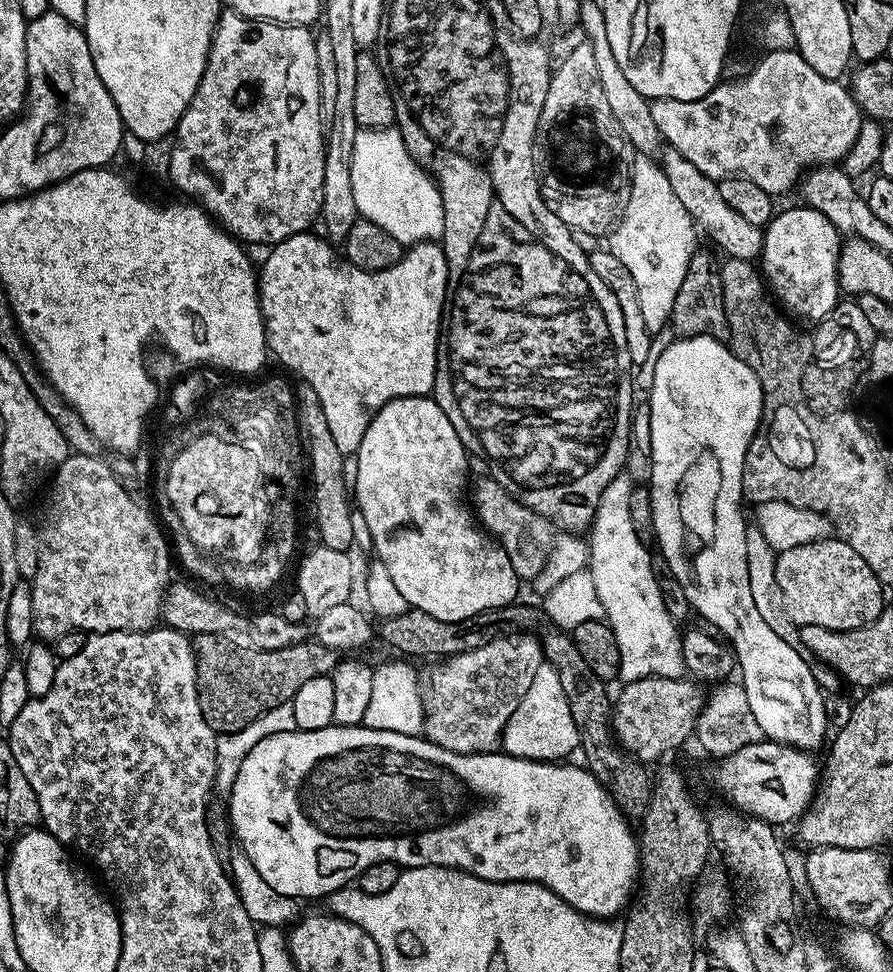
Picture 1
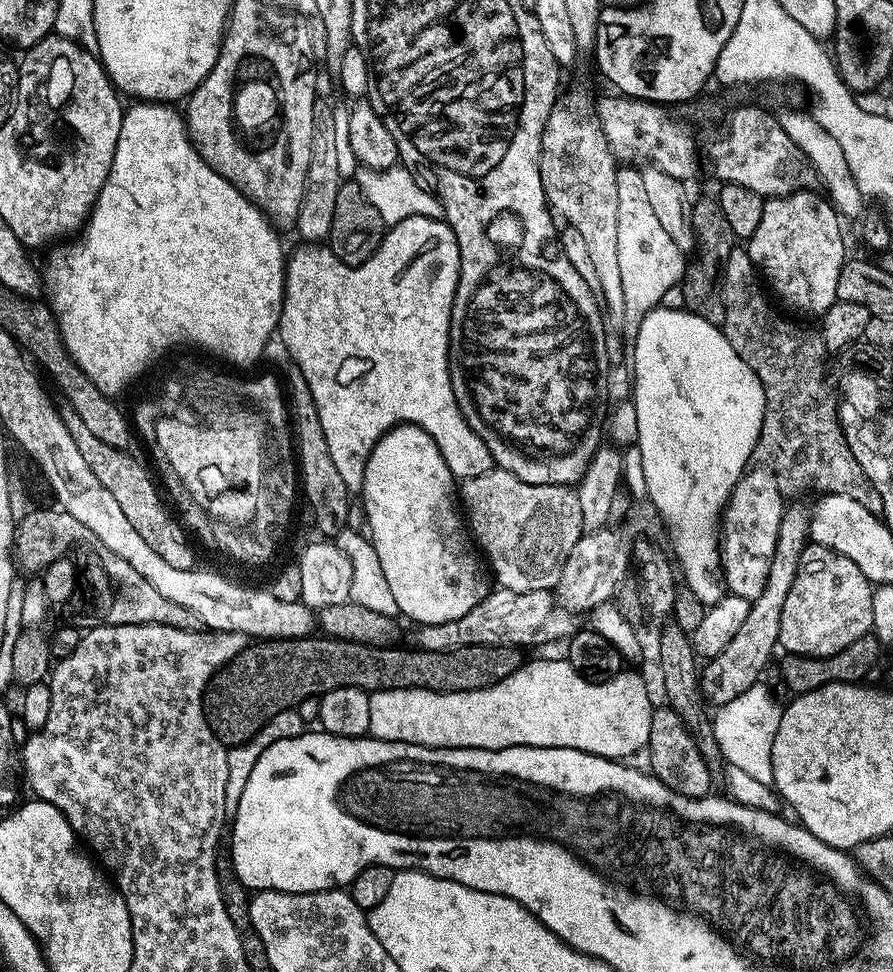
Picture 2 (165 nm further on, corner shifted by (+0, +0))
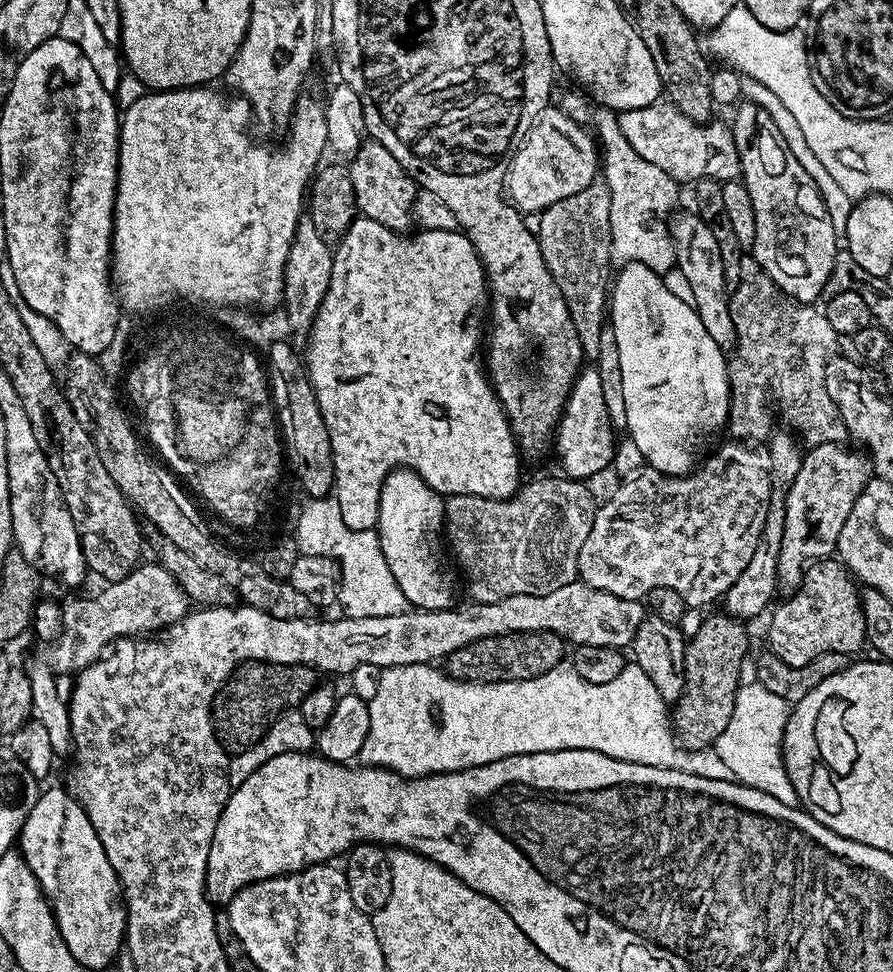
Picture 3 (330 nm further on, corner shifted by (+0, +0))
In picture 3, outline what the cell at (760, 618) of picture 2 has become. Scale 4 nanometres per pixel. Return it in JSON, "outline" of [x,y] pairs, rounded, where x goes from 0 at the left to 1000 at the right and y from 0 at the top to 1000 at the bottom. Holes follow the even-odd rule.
{"outline":[[[944,456],[912,458],[899,466],[894,492],[885,500],[880,508],[880,533],[876,545],[876,562],[871,566],[871,595],[869,604],[875,614],[887,613],[900,598],[900,591],[907,581],[915,576],[926,576],[936,568],[938,549],[943,549],[943,541],[947,541],[947,533],[952,533],[952,525],[956,525],[956,516],[961,516],[961,508],[972,498],[974,478],[971,468],[957,460],[945,461]]]}

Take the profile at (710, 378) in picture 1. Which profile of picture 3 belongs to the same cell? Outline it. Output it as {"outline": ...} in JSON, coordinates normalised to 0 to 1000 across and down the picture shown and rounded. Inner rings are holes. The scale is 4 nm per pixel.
{"outline":[[[700,272],[693,278],[695,280],[688,284],[683,292],[683,340],[688,344],[688,352],[692,352],[692,377],[697,377],[697,409],[701,409],[701,434],[703,435],[701,444],[702,448],[708,448],[708,457],[717,464],[718,471],[722,473],[720,476],[725,480],[747,490],[768,490],[785,476],[786,470],[794,464],[793,456],[806,443],[812,443],[815,419],[820,416],[820,396],[815,393],[817,374],[814,369],[811,371],[812,359],[806,358],[804,352],[795,348],[795,344],[791,344],[791,335],[786,335],[786,327],[782,327],[779,318],[774,313],[764,311],[764,307],[750,302],[750,298],[744,293],[740,281],[718,272]]]}

